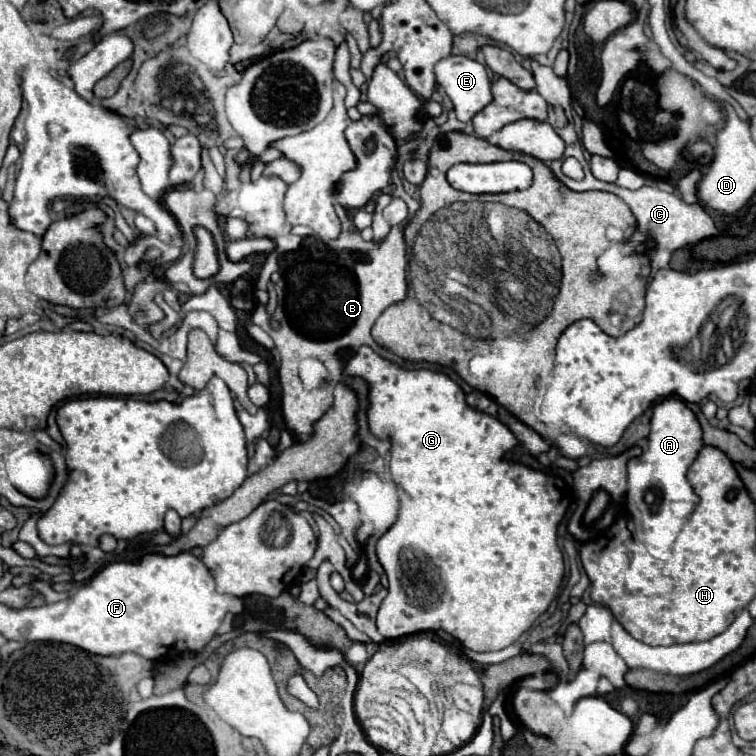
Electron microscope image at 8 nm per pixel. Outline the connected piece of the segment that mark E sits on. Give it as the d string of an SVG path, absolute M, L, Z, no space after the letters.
M449 55L435 65L439 87L453 101L457 119L467 123L491 103L491 81L485 65L465 55Z

